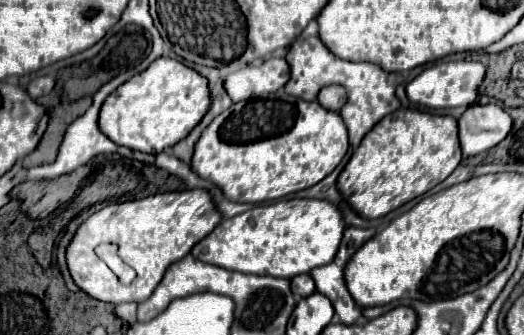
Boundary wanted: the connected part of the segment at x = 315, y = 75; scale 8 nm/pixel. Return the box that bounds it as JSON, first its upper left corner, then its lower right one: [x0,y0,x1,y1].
[284,35,402,147]

